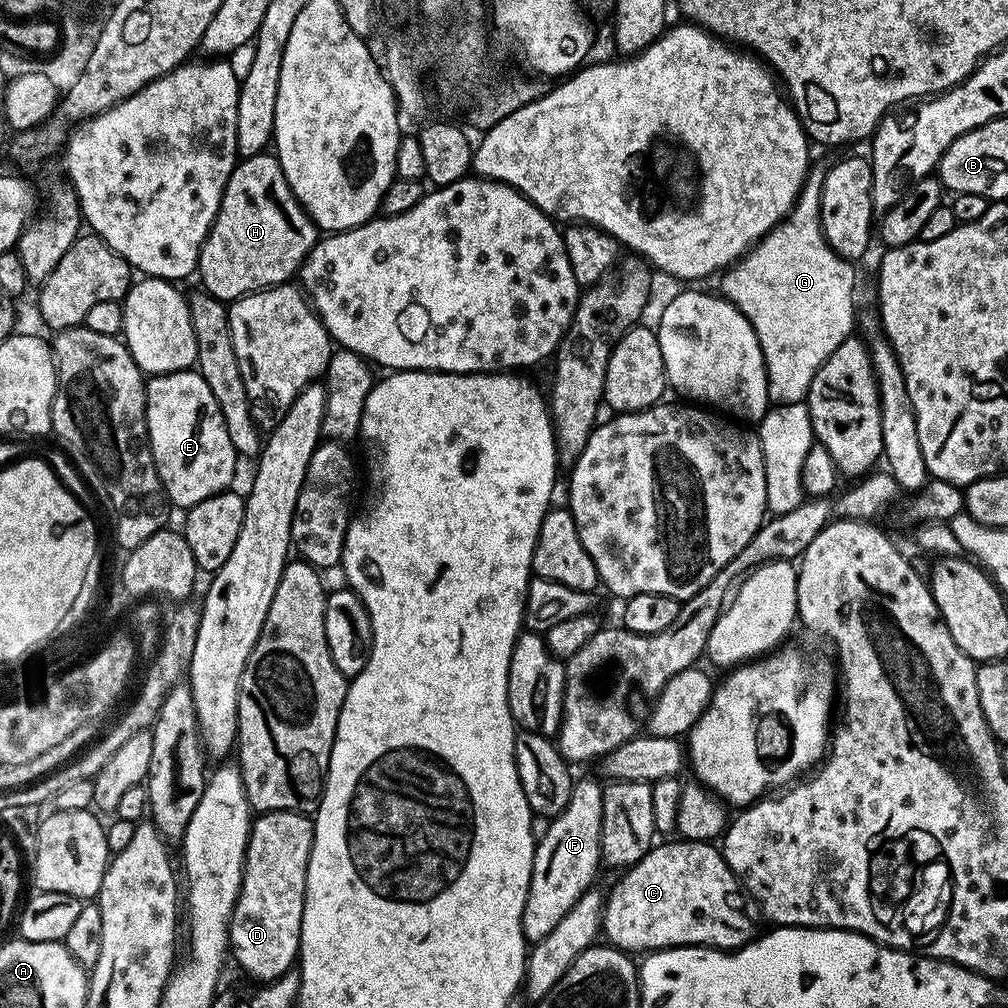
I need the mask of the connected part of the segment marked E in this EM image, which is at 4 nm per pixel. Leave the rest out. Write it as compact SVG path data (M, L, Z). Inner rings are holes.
M196 370L153 376L147 381L144 393L148 441L152 447L152 457L164 487L164 494L169 501L175 507L177 504L181 510L187 510L198 502L206 502L206 498L225 491L231 485L228 483L236 476L238 457L230 442L230 434L226 434L222 410L218 410L218 402L214 402L214 393L210 391L210 386L206 386L206 378L202 378Z

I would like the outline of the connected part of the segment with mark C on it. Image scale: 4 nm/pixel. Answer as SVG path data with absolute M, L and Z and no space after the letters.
M676 838L673 844L657 843L637 864L632 865L621 876L624 877L612 889L607 889L604 901L602 932L605 937L608 935L607 943L609 945L615 946L629 954L637 954L636 952L647 954L658 952L661 948L683 948L685 946L707 946L721 950L735 950L744 947L745 944L752 943L754 939L752 920L744 913L744 900L746 901L746 896L742 891L741 881L730 870L730 866L724 861L723 851L715 843L702 840L686 840L683 838Z

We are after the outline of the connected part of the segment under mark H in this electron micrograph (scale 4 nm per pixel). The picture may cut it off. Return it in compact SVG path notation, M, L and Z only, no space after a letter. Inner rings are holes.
M261 154L241 159L232 169L212 229L200 247L198 277L201 287L209 296L228 304L252 292L287 284L299 273L300 263L308 257L317 239L318 229L304 207L296 201L296 195L290 190L275 155Z

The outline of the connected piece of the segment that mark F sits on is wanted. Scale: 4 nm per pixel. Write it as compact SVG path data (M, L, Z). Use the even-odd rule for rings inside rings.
M577 779L572 786L570 802L562 815L549 823L546 834L536 841L536 853L532 863L532 877L526 894L526 906L522 910L522 934L529 945L536 944L562 918L566 910L593 887L596 871L602 868L600 859L600 835L602 834L601 781Z

